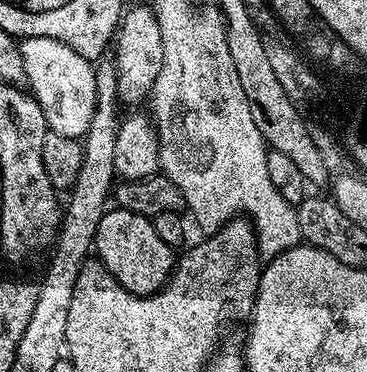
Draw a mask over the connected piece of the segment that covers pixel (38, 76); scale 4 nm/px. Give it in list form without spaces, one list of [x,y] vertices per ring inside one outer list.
[[[24,37],[19,41],[21,59],[25,63],[27,85],[39,100],[50,132],[82,139],[89,131],[95,110],[95,65],[77,55],[73,47],[48,37]]]

